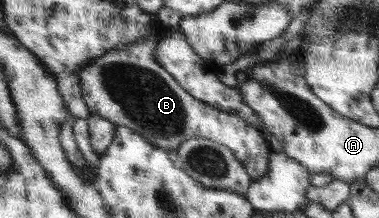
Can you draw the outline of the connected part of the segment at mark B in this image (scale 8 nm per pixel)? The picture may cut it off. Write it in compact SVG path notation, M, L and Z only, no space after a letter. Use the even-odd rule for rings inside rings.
M159 21L156 24L155 34L109 49L93 58L87 66L79 68L79 85L90 114L107 118L118 126L141 133L154 146L165 150L176 150L189 139L206 138L217 141L236 154L237 160L243 164L253 180L263 177L274 153L271 145L264 141L260 130L248 125L241 117L195 99L159 65L155 60L155 49L159 39L168 32L168 27Z

